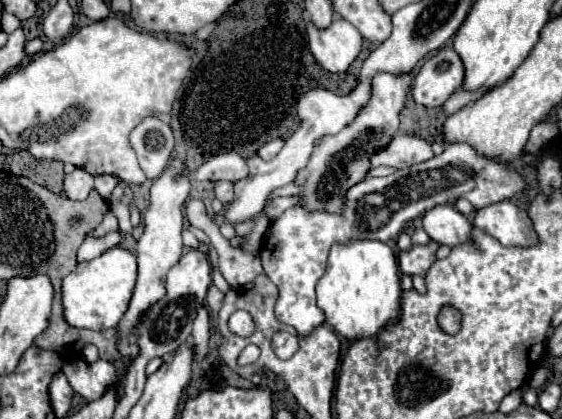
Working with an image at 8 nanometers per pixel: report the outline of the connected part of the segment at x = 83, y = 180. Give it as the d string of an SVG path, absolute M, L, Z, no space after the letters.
M75 169L73 173L65 175L65 181L63 181L63 189L65 189L65 195L73 201L83 201L87 199L87 195L93 191L93 175L89 175L87 171L83 169Z

